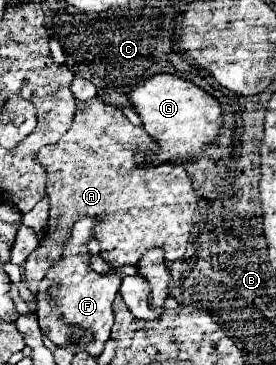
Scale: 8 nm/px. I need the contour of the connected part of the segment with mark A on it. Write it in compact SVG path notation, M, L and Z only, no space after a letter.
M98 98L92 99L89 103L91 103L89 111L77 111L71 129L55 145L43 147L37 153L37 161L45 167L47 173L45 193L49 197L49 227L41 245L25 261L25 283L33 293L37 293L39 283L43 281L47 269L61 258L67 243L65 239L71 237L73 225L83 217L97 219L99 227L95 225L95 239L105 245L105 263L109 263L109 267L113 269L136 264L143 253L153 247L161 247L165 251L167 261L177 261L185 253L187 237L193 223L193 213L197 209L197 195L191 187L191 179L187 171L177 163L159 163L143 169L137 167L135 149L147 149L147 151L155 149L145 129L131 125L121 109L106 105Z

